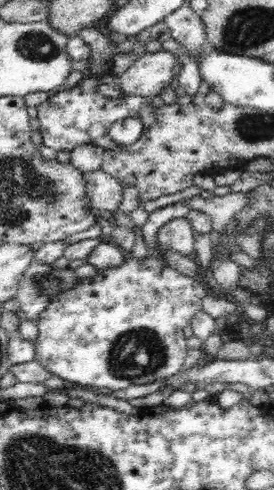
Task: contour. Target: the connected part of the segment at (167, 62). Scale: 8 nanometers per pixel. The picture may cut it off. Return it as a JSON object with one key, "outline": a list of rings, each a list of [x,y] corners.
{"outline":[[[164,50],[140,55],[125,72],[116,74],[119,76],[119,87],[124,92],[122,98],[130,95],[146,98],[158,96],[174,80],[172,68],[180,60],[177,54]]]}

